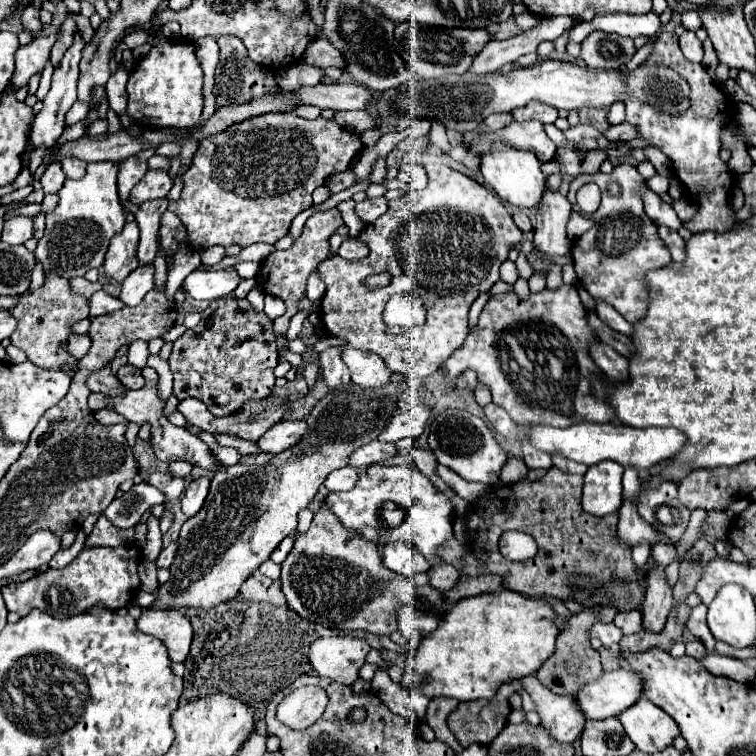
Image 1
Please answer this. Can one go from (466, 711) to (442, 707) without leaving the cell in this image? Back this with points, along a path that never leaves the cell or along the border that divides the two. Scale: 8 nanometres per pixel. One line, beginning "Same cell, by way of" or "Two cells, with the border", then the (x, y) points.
Two cells, with the border (460, 703), (456, 710), (449, 714), (447, 724), (449, 730), (455, 735), (455, 738), (462, 747)

